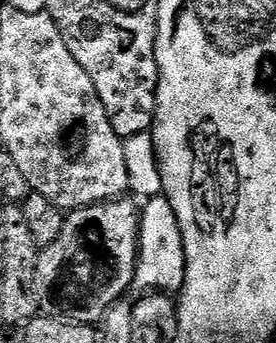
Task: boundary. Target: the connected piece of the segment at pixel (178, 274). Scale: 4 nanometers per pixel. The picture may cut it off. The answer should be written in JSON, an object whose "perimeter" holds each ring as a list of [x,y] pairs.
{"perimeter":[[[156,194],[141,208],[139,227],[139,258],[135,265],[134,291],[139,294],[175,294],[185,282],[185,246],[173,206],[166,196]]]}

